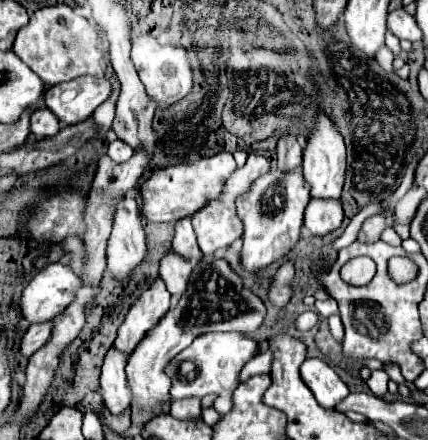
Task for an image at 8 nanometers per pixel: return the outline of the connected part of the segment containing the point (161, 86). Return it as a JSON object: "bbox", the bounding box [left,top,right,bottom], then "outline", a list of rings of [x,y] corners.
{"bbox":[131,36,193,108],"outline":[[[141,36],[133,40],[131,60],[139,72],[141,82],[145,84],[145,90],[153,102],[157,102],[157,108],[169,108],[175,102],[183,100],[191,88],[193,88],[193,72],[187,58],[187,50],[173,44],[159,44],[151,36]]]}

